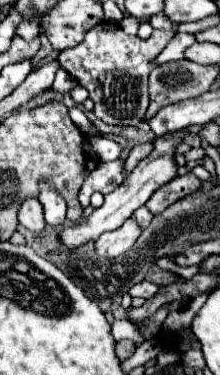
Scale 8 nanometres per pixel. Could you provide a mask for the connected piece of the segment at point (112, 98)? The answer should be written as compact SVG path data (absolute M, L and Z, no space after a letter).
M100 22L90 28L84 40L60 52L58 62L80 86L90 92L94 100L94 114L106 122L116 126L136 126L144 120L148 110L148 74L154 68L150 62L164 50L164 46L174 38L176 24L172 30L154 30L154 34L146 40L138 36L128 36L114 22Z

